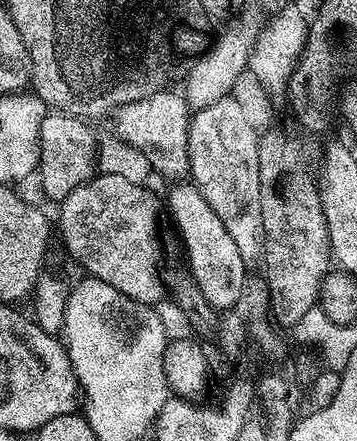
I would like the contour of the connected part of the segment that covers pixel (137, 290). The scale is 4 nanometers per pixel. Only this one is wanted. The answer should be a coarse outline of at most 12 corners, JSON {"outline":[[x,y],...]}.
{"outline":[[96,173],[62,199],[58,232],[90,277],[165,298],[159,204]]}

